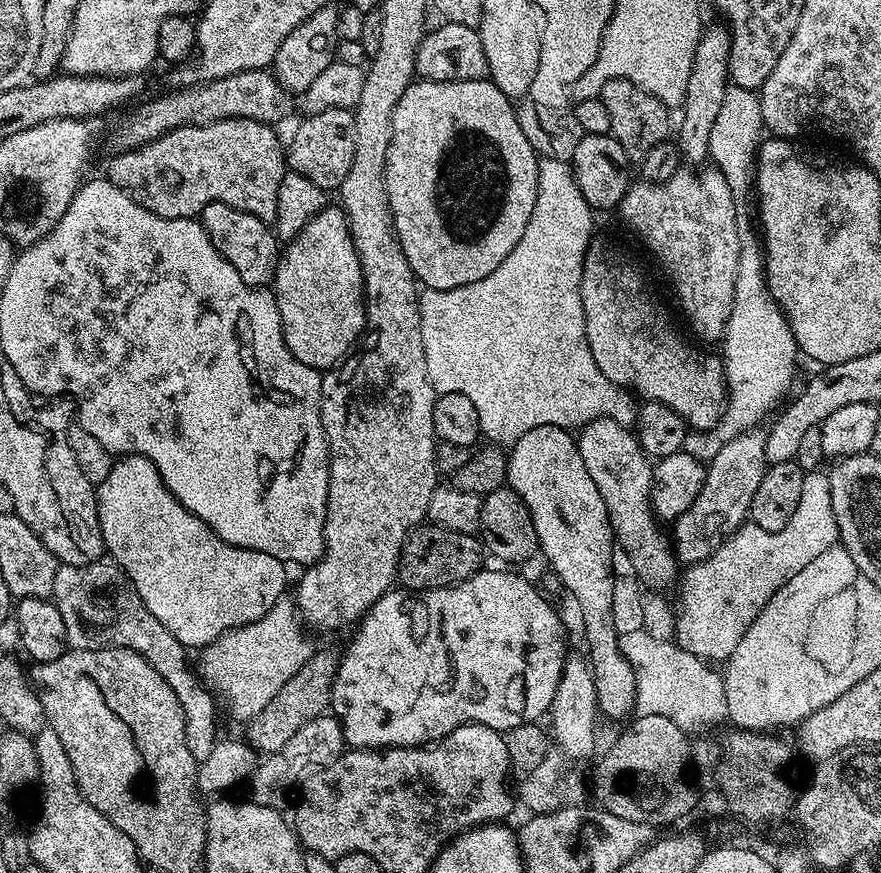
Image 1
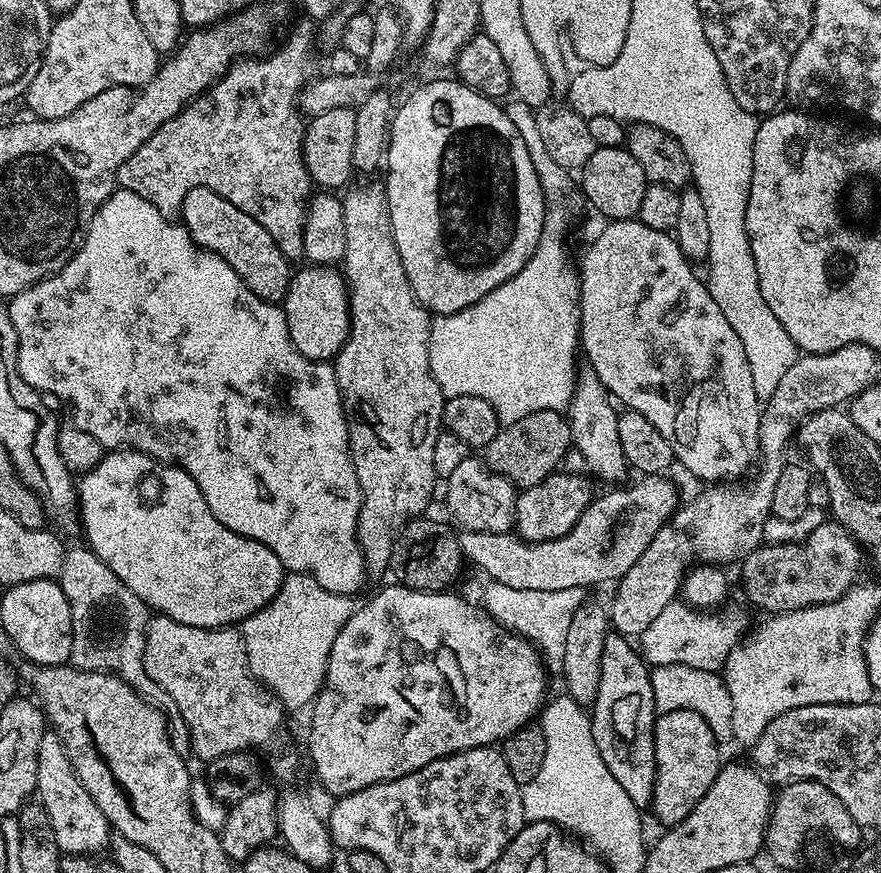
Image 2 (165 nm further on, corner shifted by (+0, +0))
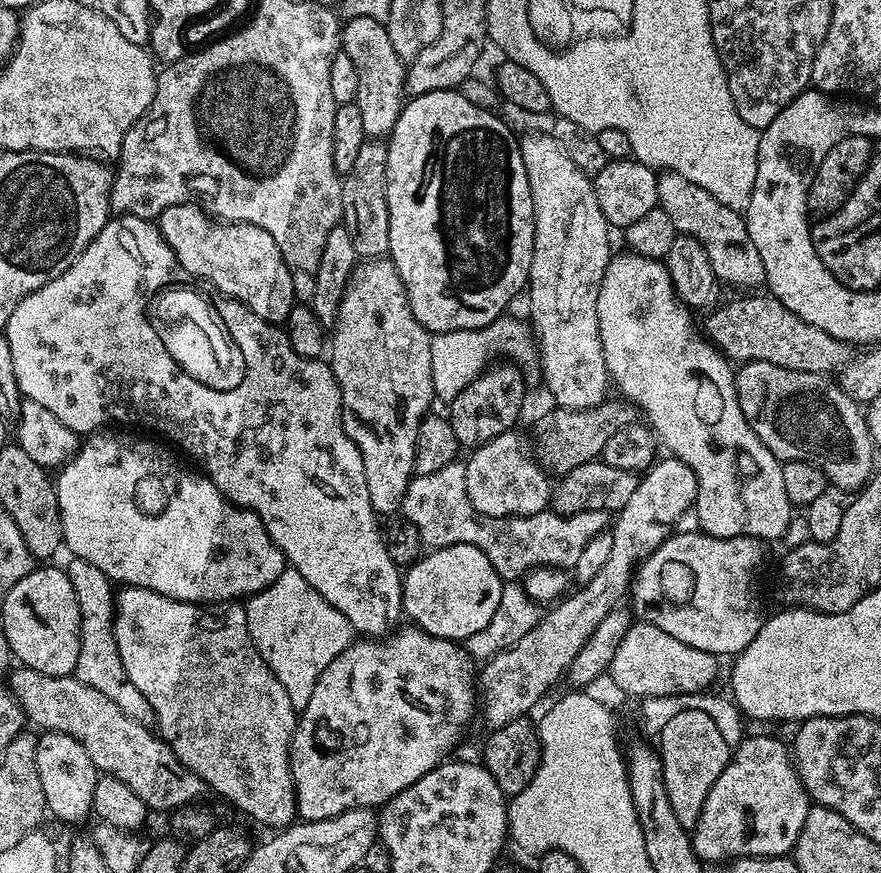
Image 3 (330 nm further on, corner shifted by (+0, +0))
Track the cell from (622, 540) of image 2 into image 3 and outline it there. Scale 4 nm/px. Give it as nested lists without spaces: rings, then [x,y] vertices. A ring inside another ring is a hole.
[[[460,462],[442,466],[442,470],[434,470],[434,474],[413,475],[400,503],[400,512],[403,519],[416,527],[421,541],[429,549],[451,544],[478,546],[505,581],[519,581],[534,568],[575,569],[590,538],[602,530],[602,516],[598,512],[561,516],[558,512],[545,510],[529,516],[487,516],[474,510],[464,489],[465,478],[466,470]]]

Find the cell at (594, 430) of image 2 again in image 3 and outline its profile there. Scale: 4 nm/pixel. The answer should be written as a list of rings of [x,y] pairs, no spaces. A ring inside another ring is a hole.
[[[547,131],[528,132],[519,137],[519,142],[522,166],[526,166],[526,178],[530,182],[530,194],[536,211],[534,254],[530,262],[526,297],[532,307],[530,322],[538,341],[538,364],[544,367],[548,392],[559,407],[569,410],[593,408],[603,404],[610,392],[608,367],[602,354],[602,334],[598,330],[598,294],[606,266],[614,255],[614,249],[608,245],[610,225],[602,214],[602,206],[598,206],[592,185],[593,177],[574,166],[566,150],[558,146],[552,135]]]

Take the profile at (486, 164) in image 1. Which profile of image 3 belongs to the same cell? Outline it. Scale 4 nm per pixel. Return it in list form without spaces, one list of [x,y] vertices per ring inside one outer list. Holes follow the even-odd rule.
[[[459,90],[446,92],[427,92],[421,96],[411,97],[401,107],[400,117],[390,135],[387,137],[388,161],[386,162],[386,198],[390,210],[390,259],[395,264],[402,278],[408,301],[414,318],[429,333],[453,332],[454,330],[474,330],[485,328],[501,319],[508,308],[508,303],[516,295],[525,291],[530,262],[534,254],[534,230],[536,229],[536,211],[530,194],[530,182],[526,178],[526,166],[522,166],[519,139],[496,117],[495,111],[480,108],[470,102]]]

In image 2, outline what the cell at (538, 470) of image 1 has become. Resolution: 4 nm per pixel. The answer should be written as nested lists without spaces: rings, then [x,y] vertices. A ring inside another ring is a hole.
[[[609,631],[602,646],[602,674],[598,678],[596,698],[590,705],[594,746],[606,762],[606,770],[626,790],[630,802],[644,810],[651,805],[656,777],[654,726],[657,711],[652,689],[652,674],[637,645],[619,632]]]

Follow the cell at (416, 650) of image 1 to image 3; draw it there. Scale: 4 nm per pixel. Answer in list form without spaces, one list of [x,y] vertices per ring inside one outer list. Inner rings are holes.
[[[416,626],[408,627],[412,628],[401,627],[393,631],[383,642],[377,642],[372,638],[357,639],[349,644],[346,650],[342,650],[342,654],[338,654],[338,658],[334,658],[334,662],[330,662],[330,666],[326,666],[326,670],[318,678],[314,694],[310,694],[310,702],[306,702],[306,710],[299,713],[296,729],[292,731],[292,747],[288,750],[288,761],[292,767],[292,785],[296,791],[296,810],[301,821],[329,820],[340,816],[349,808],[375,809],[387,804],[402,790],[418,782],[418,778],[422,778],[430,769],[441,763],[449,755],[447,752],[459,742],[464,727],[472,720],[472,715],[475,712],[477,715],[478,684],[474,679],[474,668],[472,672],[472,656],[457,641],[432,636]]]

